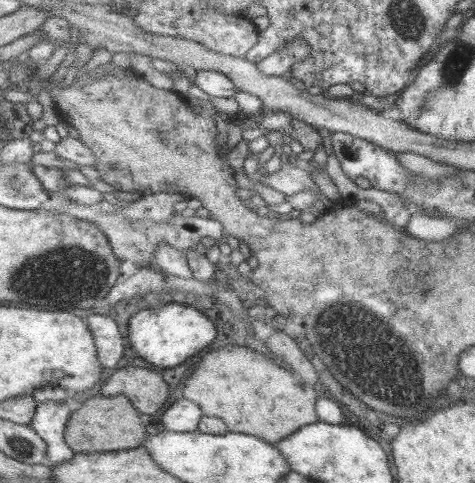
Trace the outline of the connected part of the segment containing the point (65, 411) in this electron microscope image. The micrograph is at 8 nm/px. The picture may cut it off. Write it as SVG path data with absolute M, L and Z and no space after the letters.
M49 401L39 404L35 419L30 425L46 440L51 465L69 462L76 454L66 441L71 416L71 406L67 402Z

